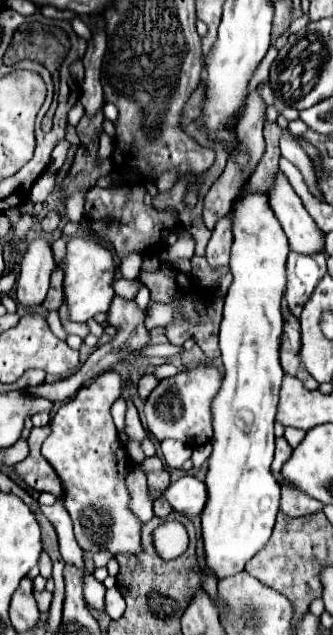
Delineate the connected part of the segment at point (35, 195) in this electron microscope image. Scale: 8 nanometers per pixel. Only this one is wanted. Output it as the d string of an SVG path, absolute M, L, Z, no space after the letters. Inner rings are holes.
M43 173L43 175L37 179L37 183L31 187L29 199L31 199L33 203L43 203L45 197L53 191L53 187L55 187L55 175Z

